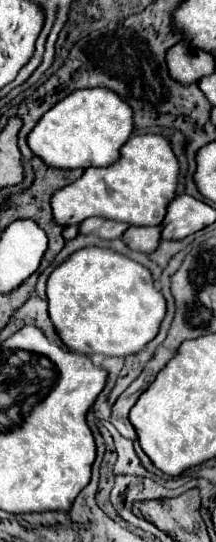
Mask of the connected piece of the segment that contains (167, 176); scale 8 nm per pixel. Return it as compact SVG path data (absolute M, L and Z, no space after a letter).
M132 135L122 157L110 167L90 167L84 175L52 197L54 221L62 227L78 225L88 217L112 217L130 225L160 225L168 203L176 197L180 165L172 143L164 135Z

